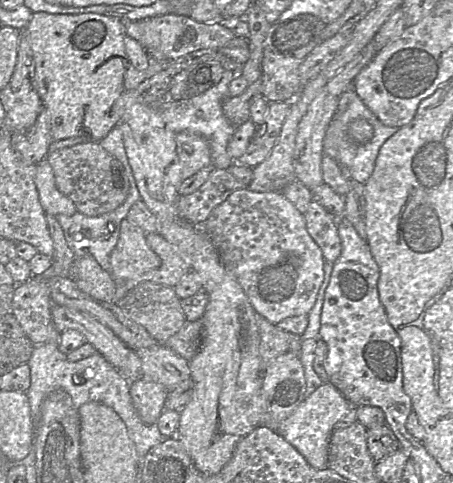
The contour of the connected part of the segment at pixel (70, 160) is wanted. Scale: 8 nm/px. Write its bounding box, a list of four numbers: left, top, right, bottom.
[45,141,130,217]

